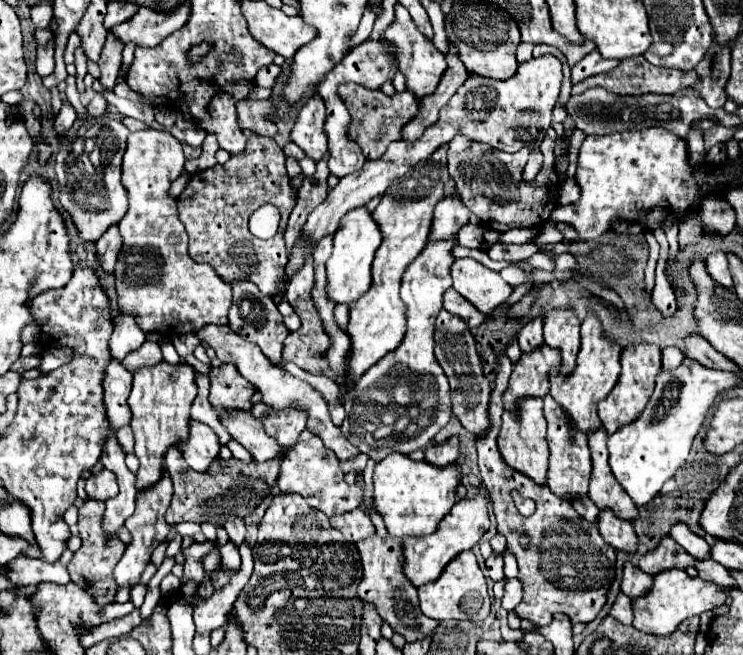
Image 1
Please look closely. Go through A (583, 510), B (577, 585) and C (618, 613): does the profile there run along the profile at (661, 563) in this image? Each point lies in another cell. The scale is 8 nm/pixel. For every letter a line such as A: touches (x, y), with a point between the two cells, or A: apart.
A: apart
B: apart
C: apart

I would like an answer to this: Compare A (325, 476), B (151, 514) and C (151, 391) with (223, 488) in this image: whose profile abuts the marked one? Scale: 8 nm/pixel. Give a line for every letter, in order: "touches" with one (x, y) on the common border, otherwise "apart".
A: touches (279, 468)
B: touches (171, 496)
C: touches (166, 454)

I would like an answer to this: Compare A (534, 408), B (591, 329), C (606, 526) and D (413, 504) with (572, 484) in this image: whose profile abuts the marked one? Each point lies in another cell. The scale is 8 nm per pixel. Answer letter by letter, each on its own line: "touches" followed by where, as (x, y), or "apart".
A: touches (546, 441)
B: touches (561, 410)
C: apart
D: apart

